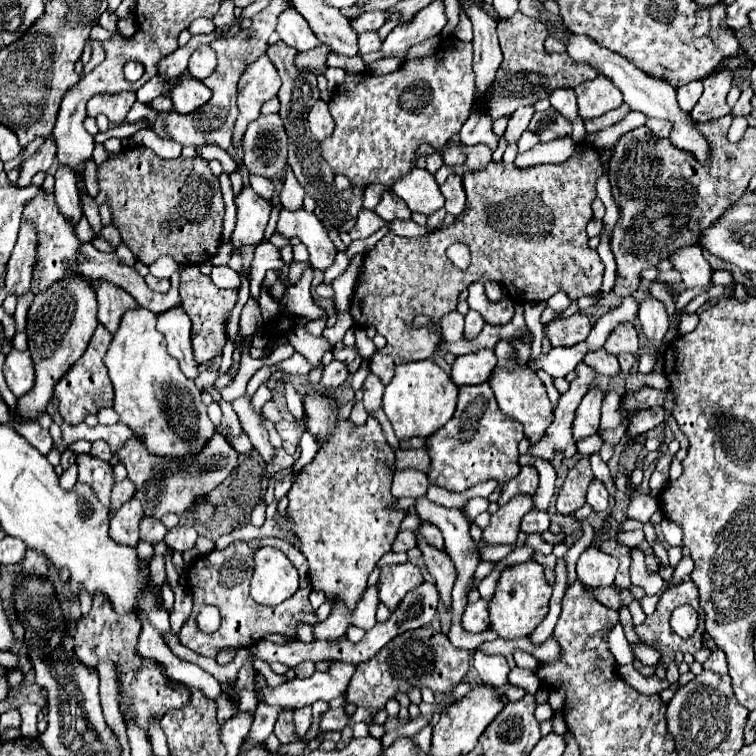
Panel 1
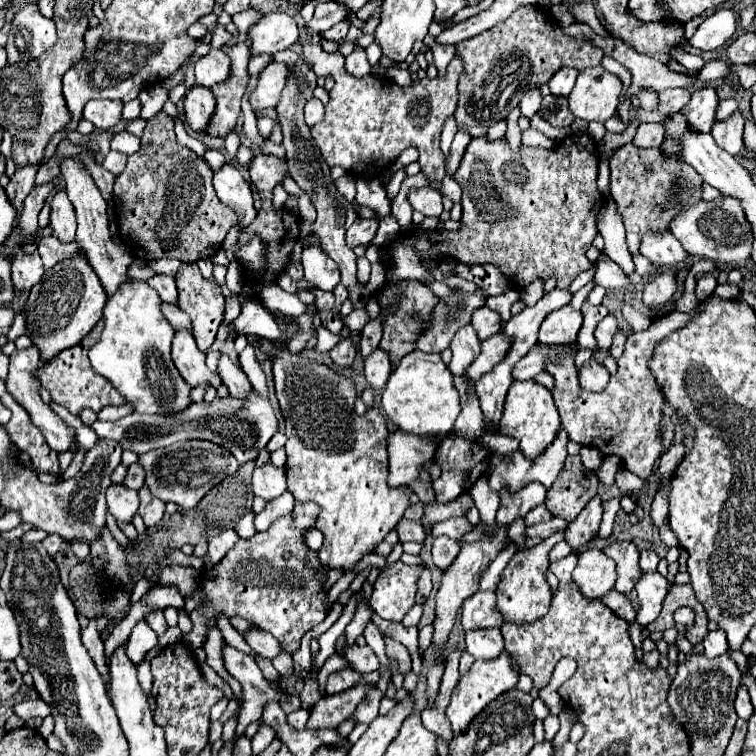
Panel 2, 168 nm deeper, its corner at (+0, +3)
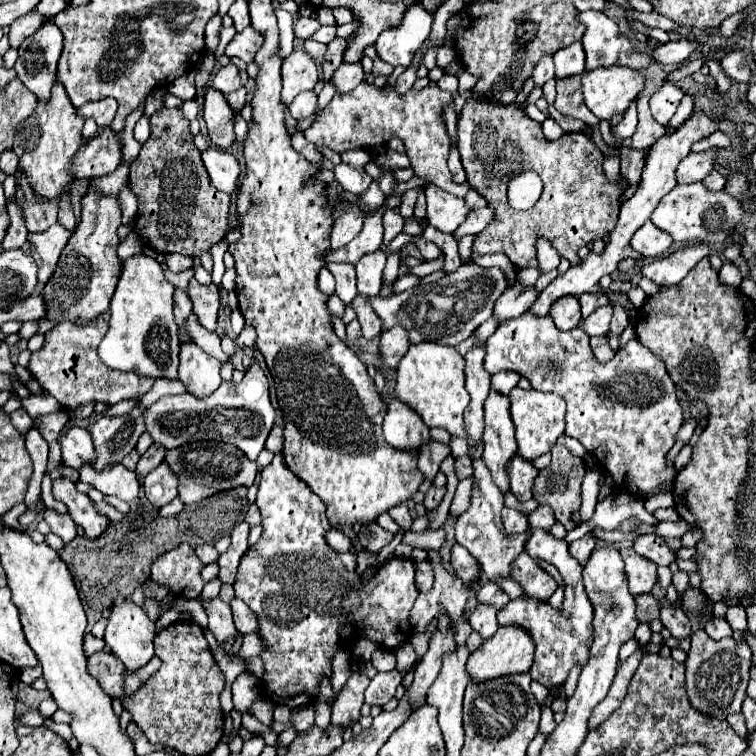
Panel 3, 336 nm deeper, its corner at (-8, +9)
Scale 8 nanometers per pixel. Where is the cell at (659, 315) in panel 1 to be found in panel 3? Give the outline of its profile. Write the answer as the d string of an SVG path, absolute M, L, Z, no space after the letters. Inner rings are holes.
M687 245L663 259L657 259L649 265L641 267L641 275L649 277L653 283L661 287L677 285L703 257L707 257L711 249L707 245Z

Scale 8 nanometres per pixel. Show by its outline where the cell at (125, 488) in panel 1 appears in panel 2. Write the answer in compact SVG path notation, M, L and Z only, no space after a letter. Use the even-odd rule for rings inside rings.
M133 463L133 465L129 467L129 471L127 471L127 475L125 475L123 485L125 485L127 489L141 489L141 487L143 487L143 481L145 481L145 471L143 471L143 467L141 467L139 463Z

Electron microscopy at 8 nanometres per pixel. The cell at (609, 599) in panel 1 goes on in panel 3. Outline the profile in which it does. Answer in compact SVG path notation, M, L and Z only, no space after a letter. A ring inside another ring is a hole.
M649 593L649 595L639 595L635 597L637 601L637 619L643 623L651 623L653 619L659 619L659 611L661 611L661 605L659 601Z

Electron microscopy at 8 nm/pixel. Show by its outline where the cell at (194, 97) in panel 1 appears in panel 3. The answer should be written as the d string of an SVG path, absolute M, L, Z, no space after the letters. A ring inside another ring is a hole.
M213 87L207 89L203 113L205 113L205 123L207 123L213 145L219 149L229 149L235 141L235 133L233 133L235 115L233 115L229 103L225 101L225 97L219 91L215 91Z

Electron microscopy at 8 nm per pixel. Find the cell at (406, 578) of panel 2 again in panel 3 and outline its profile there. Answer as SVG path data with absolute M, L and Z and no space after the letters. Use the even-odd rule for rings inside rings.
M277 453L273 461L263 469L261 483L257 491L255 505L261 511L263 535L257 545L253 545L241 559L235 597L243 599L249 609L259 619L259 631L265 649L259 655L263 659L263 693L275 705L287 705L289 709L299 709L307 699L315 699L319 693L319 683L323 677L331 677L331 661L339 649L351 649L357 639L369 639L387 649L397 649L411 637L409 611L419 595L415 587L415 563L409 559L393 557L379 565L375 575L365 581L357 575L357 561L351 553L337 553L327 545L325 533L331 529L323 501L283 463L283 455ZM347 623L355 625L351 639L341 637L341 627Z

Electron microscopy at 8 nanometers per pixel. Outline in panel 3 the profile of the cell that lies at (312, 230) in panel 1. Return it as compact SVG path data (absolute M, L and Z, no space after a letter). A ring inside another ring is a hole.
M327 263L327 269L335 277L335 295L339 295L345 305L351 305L359 293L355 285L355 267L351 263Z

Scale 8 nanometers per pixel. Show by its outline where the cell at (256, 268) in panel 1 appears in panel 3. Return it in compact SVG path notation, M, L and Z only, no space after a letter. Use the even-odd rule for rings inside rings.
M253 361L241 383L223 383L221 391L223 395L209 395L205 399L197 399L189 393L167 395L159 399L145 413L147 433L165 449L177 449L191 441L227 441L237 445L251 461L255 461L263 451L265 439L275 421L275 409L269 401L267 377L257 361Z

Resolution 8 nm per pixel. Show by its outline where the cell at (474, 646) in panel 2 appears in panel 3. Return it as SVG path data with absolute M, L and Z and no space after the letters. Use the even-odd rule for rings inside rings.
M477 605L475 611L473 611L471 617L469 617L469 625L471 625L475 631L479 631L483 639L489 639L489 637L499 629L495 607Z

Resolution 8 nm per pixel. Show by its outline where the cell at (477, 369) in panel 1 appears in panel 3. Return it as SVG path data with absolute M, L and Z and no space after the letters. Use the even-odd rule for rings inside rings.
M527 311L517 319L499 323L497 331L487 339L485 349L485 369L491 375L499 371L515 371L529 379L533 389L551 391L565 399L565 433L581 441L581 445L597 457L597 461L613 477L613 489L625 491L639 499L649 499L657 493L671 491L677 469L667 461L667 453L683 425L683 411L675 395L675 385L667 375L661 359L643 347L637 339L631 339L623 349L619 349L611 361L599 363L589 347L589 335L581 327L559 331L549 317L535 317L535 313Z

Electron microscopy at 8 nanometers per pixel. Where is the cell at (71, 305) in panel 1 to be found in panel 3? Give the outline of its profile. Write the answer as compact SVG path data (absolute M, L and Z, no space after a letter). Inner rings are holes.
M89 187L81 199L81 221L65 245L59 265L43 291L47 303L47 319L87 323L109 309L109 301L121 271L121 259L117 255L119 225L121 207L117 195L103 195L99 189Z

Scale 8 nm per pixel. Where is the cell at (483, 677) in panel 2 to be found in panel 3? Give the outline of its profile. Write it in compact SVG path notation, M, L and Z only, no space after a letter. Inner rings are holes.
M499 627L493 639L485 639L481 647L471 653L467 671L471 675L471 681L487 681L499 675L527 673L533 665L533 653L535 653L535 643L531 635L527 635L527 631L523 631L521 627Z

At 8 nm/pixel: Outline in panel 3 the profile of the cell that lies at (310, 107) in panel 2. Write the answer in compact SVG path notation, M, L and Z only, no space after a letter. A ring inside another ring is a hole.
M305 91L305 93L299 93L295 101L289 105L289 113L295 121L301 121L313 115L315 107L317 107L317 95L313 91Z

